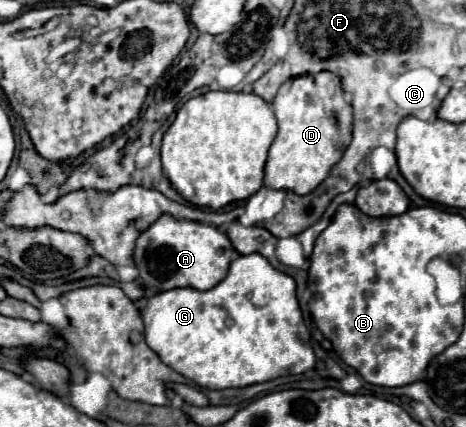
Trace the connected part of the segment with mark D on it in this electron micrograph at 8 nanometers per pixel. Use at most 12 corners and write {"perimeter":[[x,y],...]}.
{"perimeter":[[324,71],[286,81],[264,187],[306,195],[342,159],[352,105]]}

